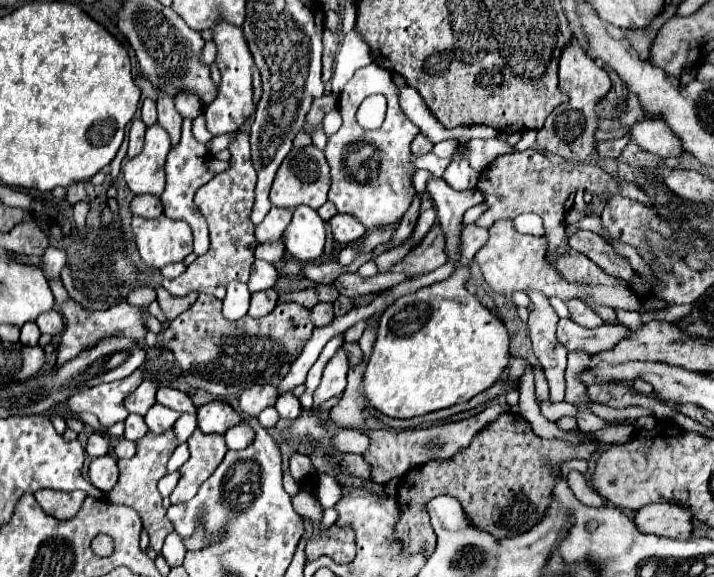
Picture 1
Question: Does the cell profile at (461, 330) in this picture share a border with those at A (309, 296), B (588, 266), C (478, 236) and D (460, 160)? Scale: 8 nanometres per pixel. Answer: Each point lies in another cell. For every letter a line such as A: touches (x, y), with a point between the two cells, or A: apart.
A: apart
B: touches (480, 193)
C: touches (460, 248)
D: touches (455, 188)

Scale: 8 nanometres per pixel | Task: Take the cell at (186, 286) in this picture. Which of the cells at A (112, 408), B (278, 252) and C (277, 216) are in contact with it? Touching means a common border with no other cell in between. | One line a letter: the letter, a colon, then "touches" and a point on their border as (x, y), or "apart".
A: apart
B: touches (252, 252)
C: touches (254, 235)

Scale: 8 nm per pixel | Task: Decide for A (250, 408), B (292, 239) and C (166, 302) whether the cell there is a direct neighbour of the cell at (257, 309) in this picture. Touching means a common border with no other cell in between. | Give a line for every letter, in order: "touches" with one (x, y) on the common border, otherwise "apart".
A: apart
B: apart
C: apart

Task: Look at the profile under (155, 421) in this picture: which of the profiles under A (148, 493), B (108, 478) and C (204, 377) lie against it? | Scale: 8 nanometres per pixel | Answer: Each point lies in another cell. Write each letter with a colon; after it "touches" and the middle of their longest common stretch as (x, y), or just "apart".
A: touches (160, 432)
B: apart
C: apart

